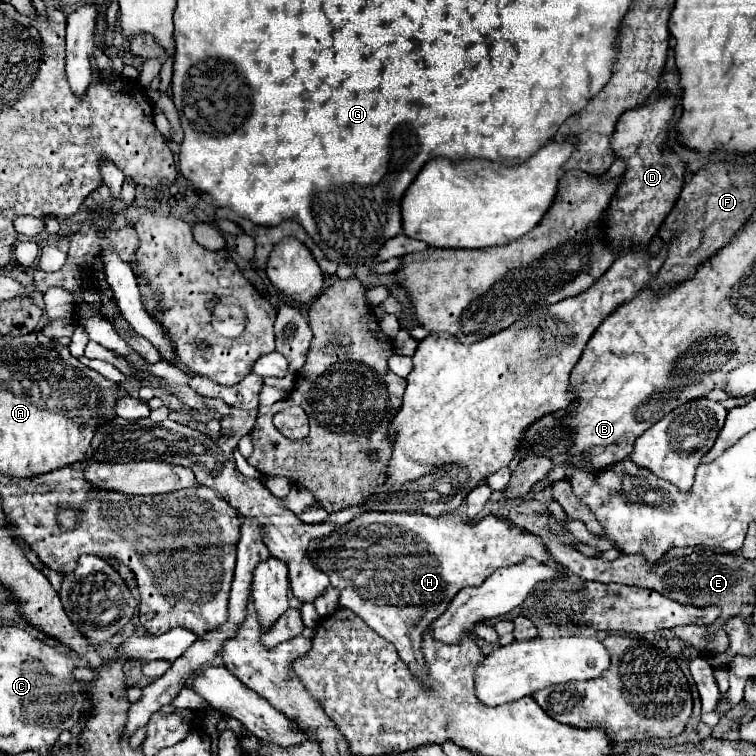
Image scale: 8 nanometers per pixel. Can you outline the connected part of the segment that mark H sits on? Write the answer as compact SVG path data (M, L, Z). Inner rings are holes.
M365 512L351 522L341 524L329 536L319 538L317 566L323 570L331 584L339 588L339 604L359 614L381 638L395 644L399 656L411 666L413 674L423 674L425 662L421 656L421 634L437 616L447 610L451 598L467 586L481 586L491 570L511 566L519 558L539 558L551 562L539 536L527 534L521 528L503 522L497 516L485 516L479 522L465 522L457 512L441 514L439 518L423 512Z

